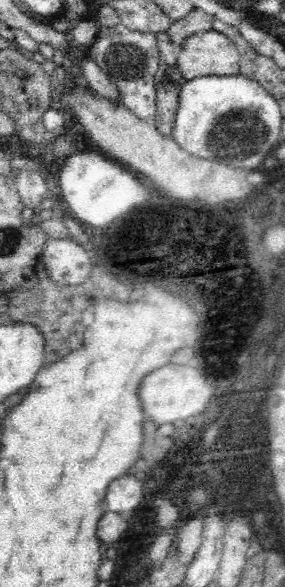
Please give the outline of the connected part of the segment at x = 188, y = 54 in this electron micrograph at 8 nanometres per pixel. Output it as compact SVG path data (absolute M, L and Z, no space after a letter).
M214 29L184 39L177 57L178 69L188 81L205 75L238 75L240 60L233 40Z

